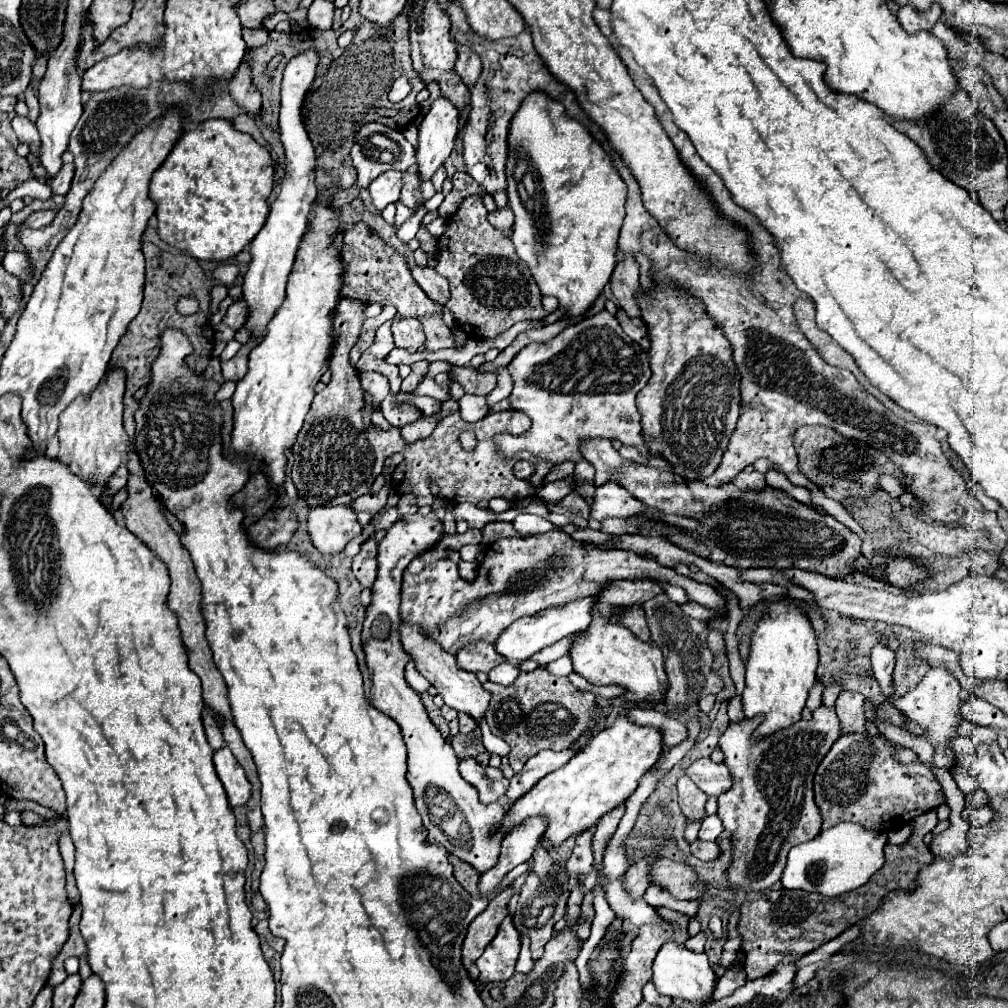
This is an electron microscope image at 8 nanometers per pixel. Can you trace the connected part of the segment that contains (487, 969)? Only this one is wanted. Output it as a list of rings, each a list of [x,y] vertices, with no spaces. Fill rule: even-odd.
[[[512,916],[500,922],[496,938],[486,946],[482,956],[476,960],[480,970],[480,982],[508,980],[514,974],[514,964],[520,954],[520,934],[512,924]]]

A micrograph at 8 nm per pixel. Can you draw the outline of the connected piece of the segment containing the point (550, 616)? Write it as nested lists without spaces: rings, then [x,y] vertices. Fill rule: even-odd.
[[[586,596],[582,600],[574,600],[566,606],[558,606],[558,608],[550,608],[540,612],[540,616],[526,616],[520,618],[516,622],[512,622],[508,628],[504,628],[504,632],[496,638],[496,652],[500,652],[504,658],[508,658],[510,662],[522,662],[528,660],[532,654],[536,654],[538,650],[554,644],[560,638],[572,636],[574,632],[584,630],[590,620],[592,620],[592,608],[596,606],[596,598],[594,596]]]

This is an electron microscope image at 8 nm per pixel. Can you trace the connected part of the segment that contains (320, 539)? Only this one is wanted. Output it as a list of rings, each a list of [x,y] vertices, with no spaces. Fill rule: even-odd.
[[[342,504],[312,510],[308,518],[308,532],[322,554],[336,554],[342,552],[352,538],[360,536],[362,526],[358,524],[352,506]]]

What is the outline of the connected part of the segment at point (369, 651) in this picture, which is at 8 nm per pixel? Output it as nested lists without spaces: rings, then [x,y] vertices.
[[[430,512],[426,516],[422,516],[422,514],[400,516],[400,520],[394,526],[388,528],[388,534],[378,544],[378,576],[376,576],[376,582],[374,582],[374,588],[372,588],[372,604],[366,610],[362,642],[364,642],[364,652],[366,652],[366,664],[368,664],[368,670],[370,670],[370,676],[372,676],[372,686],[374,686],[372,692],[370,692],[370,702],[372,702],[374,708],[384,712],[392,720],[396,720],[396,724],[402,730],[406,752],[408,752],[406,780],[414,790],[414,806],[422,816],[424,828],[428,830],[428,840],[442,844],[452,856],[456,856],[456,858],[464,860],[466,864],[470,864],[472,868],[476,868],[478,874],[484,874],[498,860],[500,842],[502,842],[502,836],[504,836],[500,826],[502,826],[502,820],[506,816],[506,810],[498,802],[488,804],[488,806],[480,804],[476,788],[472,788],[472,784],[468,784],[460,776],[458,758],[456,758],[450,742],[446,738],[442,738],[438,728],[430,722],[430,718],[426,714],[426,708],[420,702],[420,694],[416,694],[408,686],[408,682],[404,680],[404,666],[408,664],[410,656],[400,648],[400,640],[398,640],[398,626],[402,622],[400,610],[398,610],[400,608],[400,590],[402,590],[402,572],[410,564],[410,560],[418,558],[422,552],[432,548],[442,538],[442,534],[444,534],[442,532],[442,520],[434,512]]]

